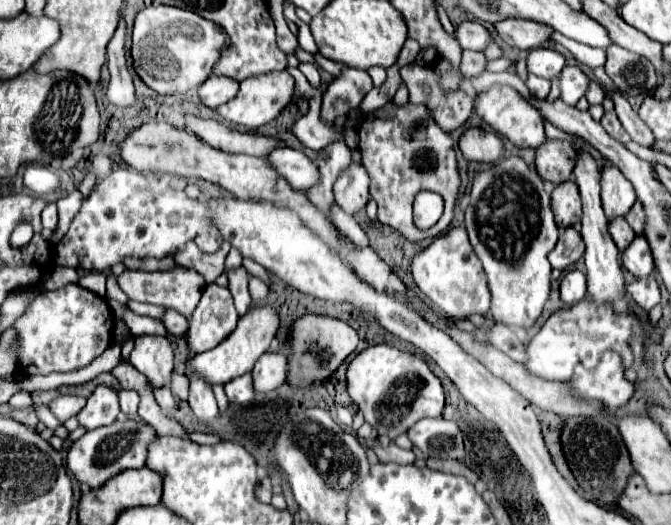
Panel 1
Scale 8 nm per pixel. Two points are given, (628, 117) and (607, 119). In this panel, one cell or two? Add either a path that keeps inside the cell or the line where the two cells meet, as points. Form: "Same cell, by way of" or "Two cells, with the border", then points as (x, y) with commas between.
Two cells, with the border (613, 110), (615, 110), (617, 118), (632, 138), (632, 141)

